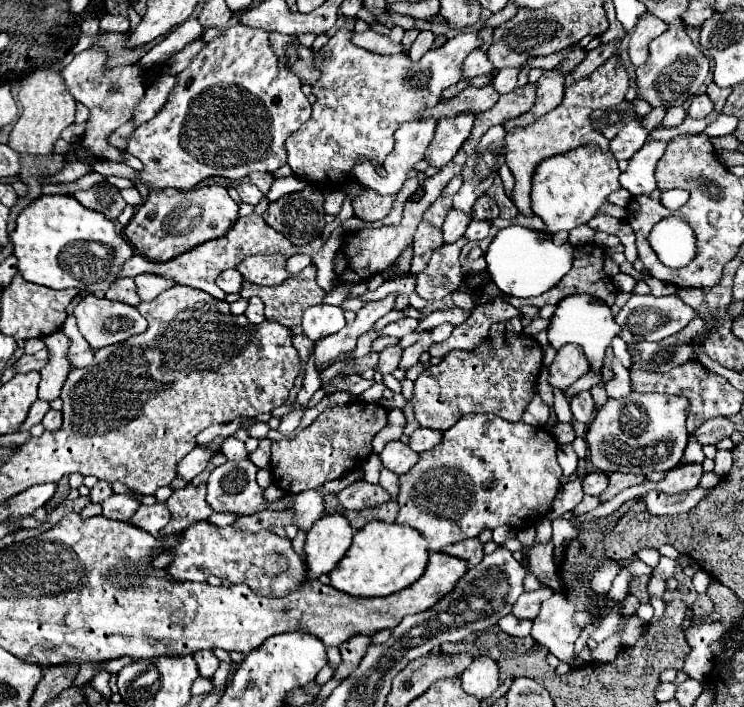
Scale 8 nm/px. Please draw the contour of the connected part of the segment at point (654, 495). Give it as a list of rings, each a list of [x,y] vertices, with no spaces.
[[[695,488],[683,494],[663,494],[659,490],[651,490],[645,496],[641,496],[641,502],[645,502],[647,512],[653,516],[663,516],[663,514],[681,514],[681,512],[689,512],[693,506],[697,506],[697,502],[705,496],[707,492],[703,488]]]

